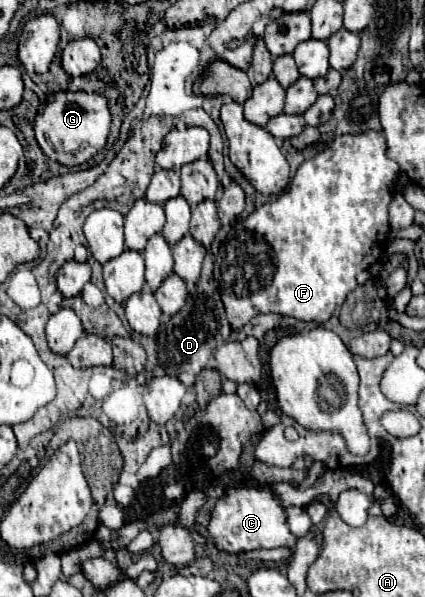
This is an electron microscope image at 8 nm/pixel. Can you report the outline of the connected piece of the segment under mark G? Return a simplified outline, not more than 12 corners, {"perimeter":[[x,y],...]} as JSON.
{"perimeter":[[59,91],[35,117],[43,153],[77,167],[107,143],[105,95]]}

